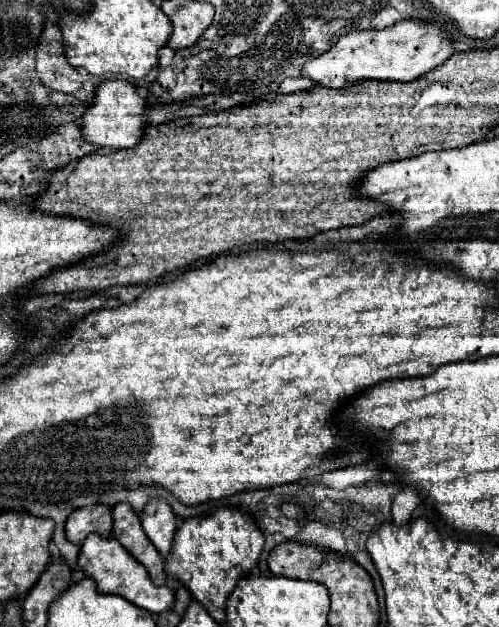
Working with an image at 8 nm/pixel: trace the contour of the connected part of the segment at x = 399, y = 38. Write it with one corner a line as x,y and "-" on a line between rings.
401,19
383,31
351,31
343,35
329,51
329,57
333,59
329,77
319,83
323,87
345,87
351,81
361,81
361,79
407,83
439,67
451,55
453,55
451,39
447,37
447,33
441,29
439,23

